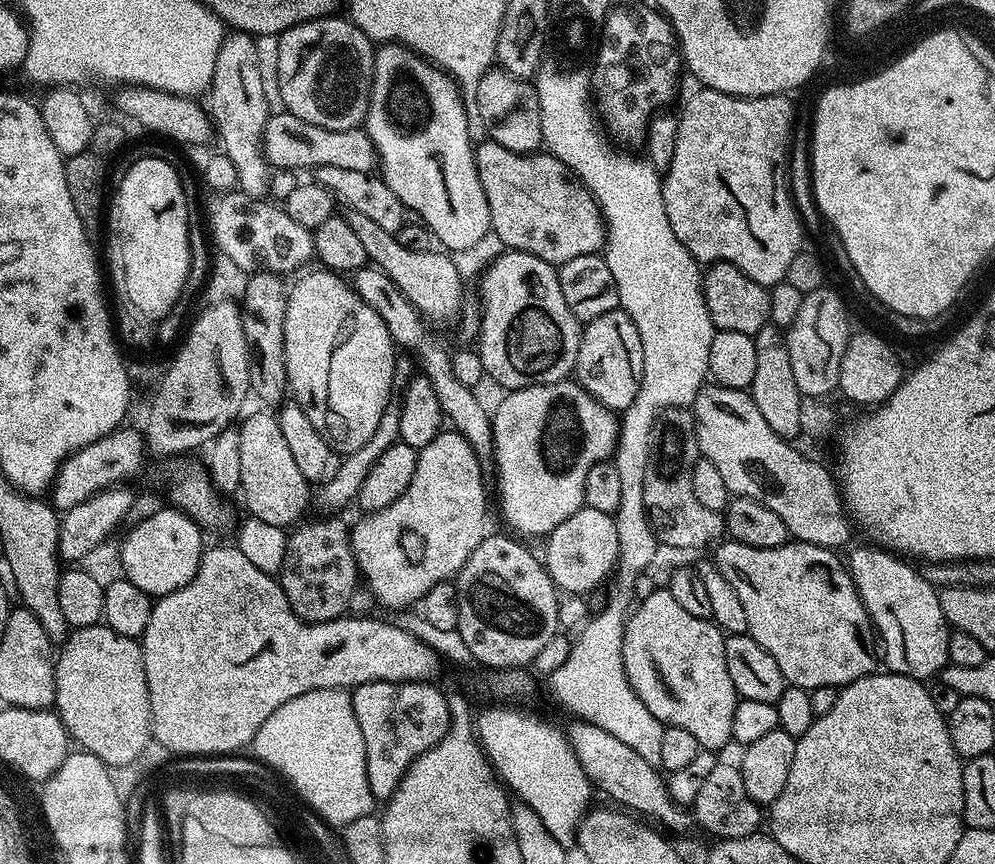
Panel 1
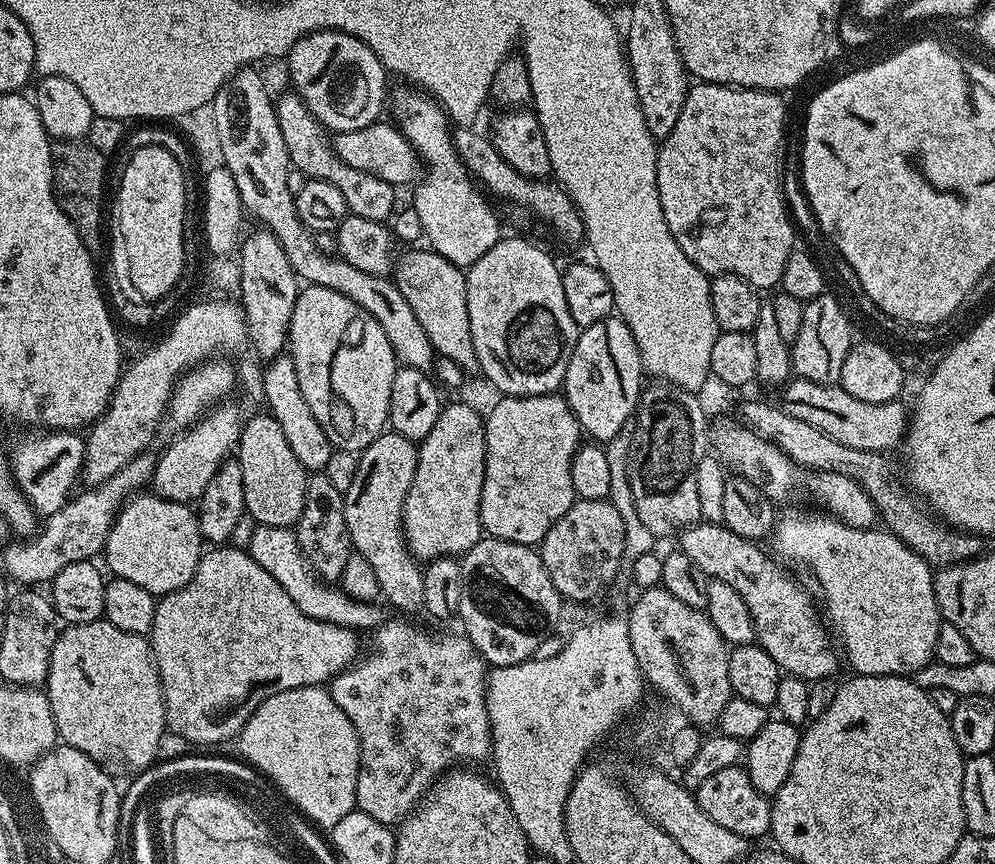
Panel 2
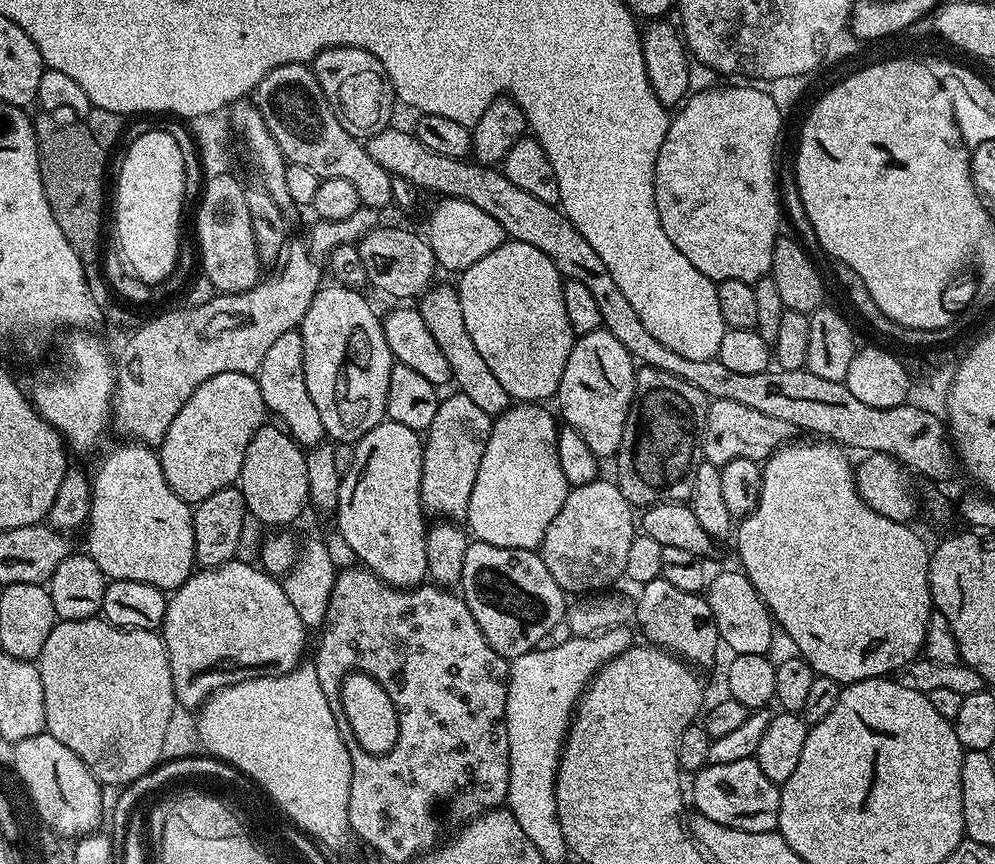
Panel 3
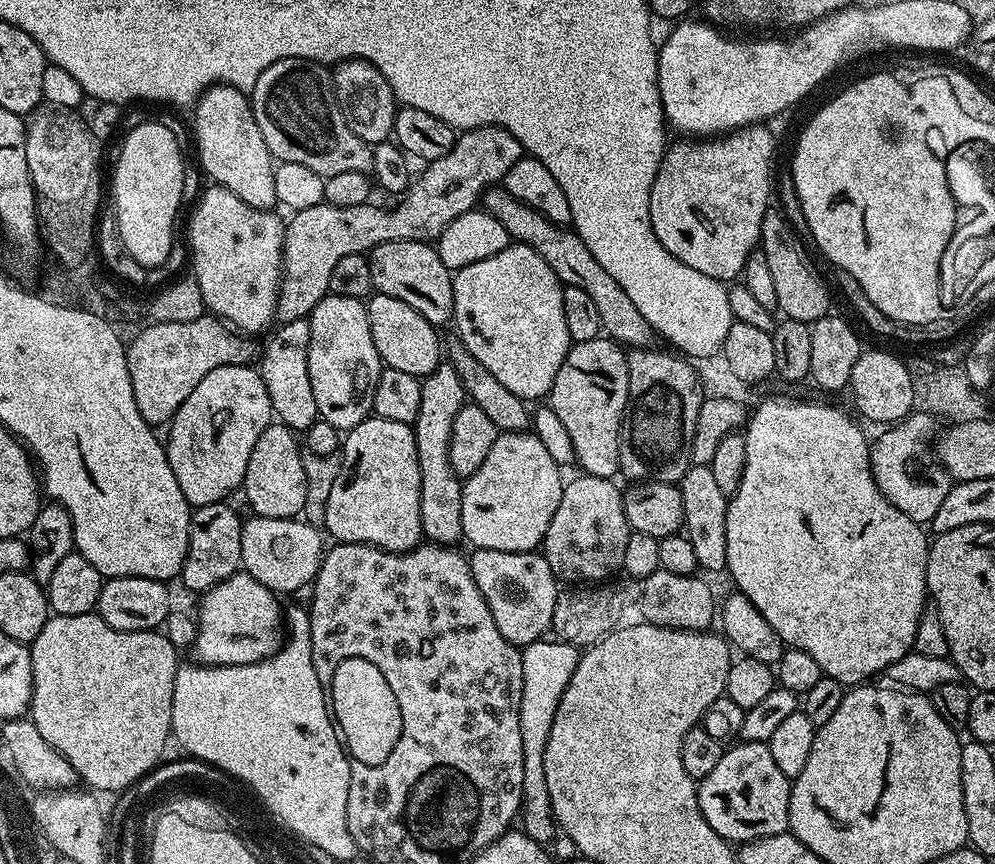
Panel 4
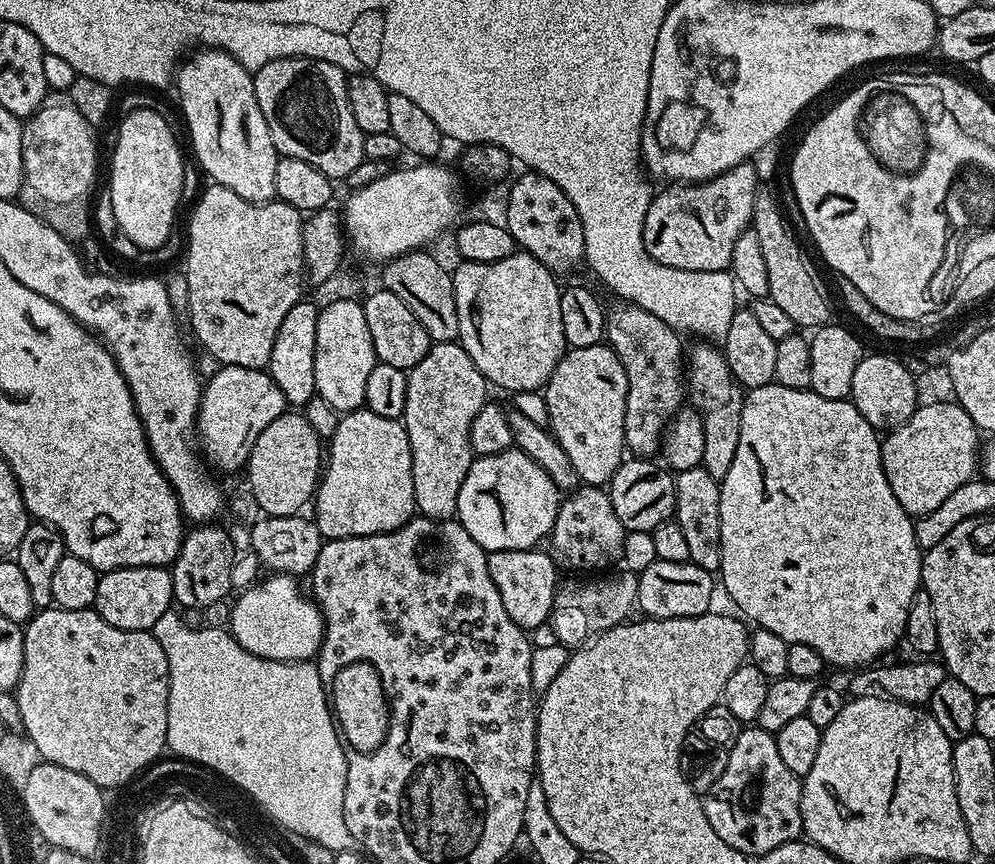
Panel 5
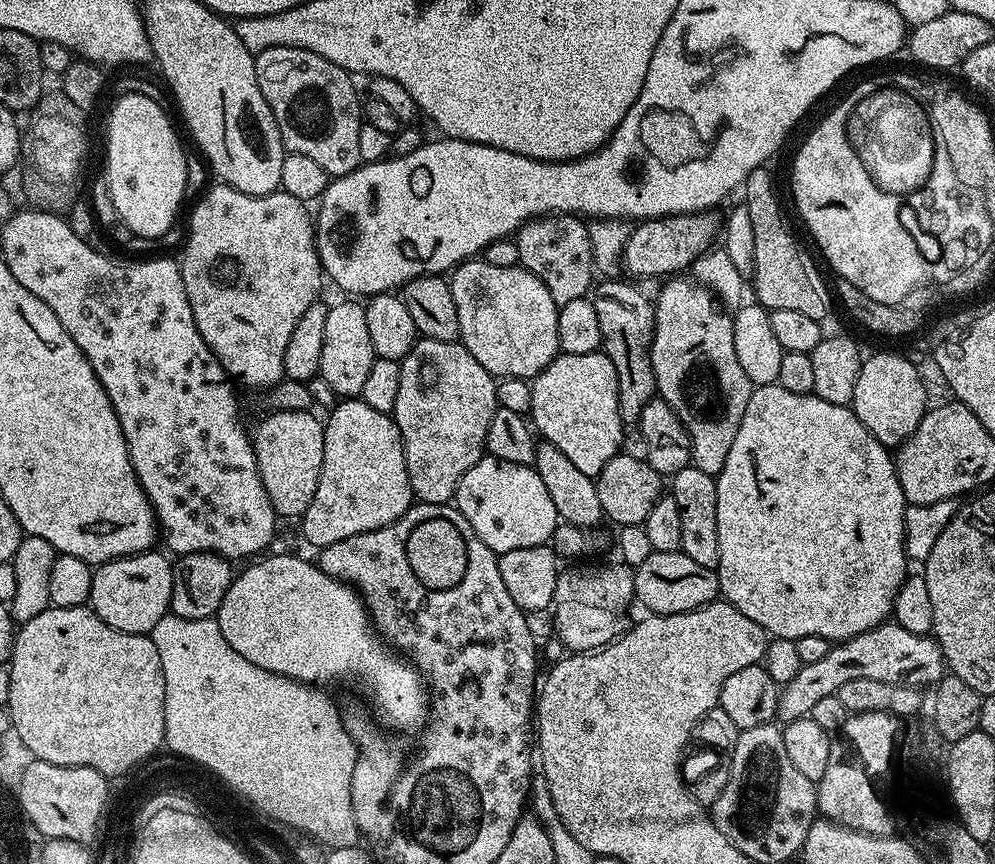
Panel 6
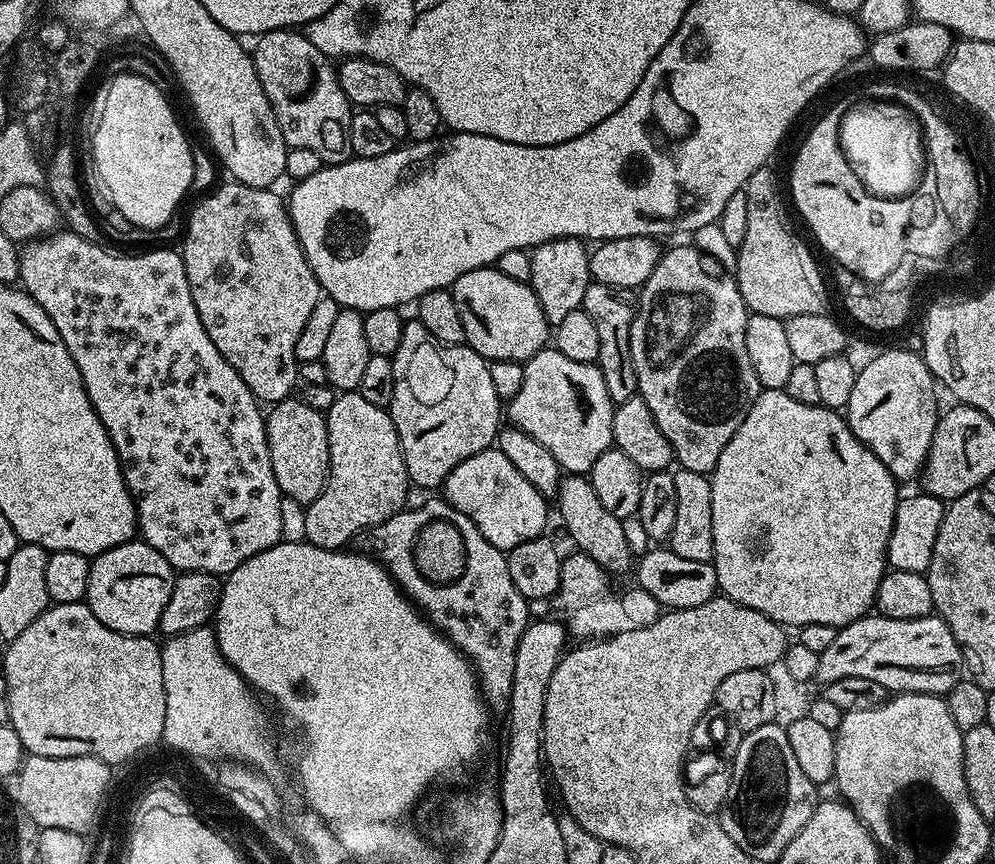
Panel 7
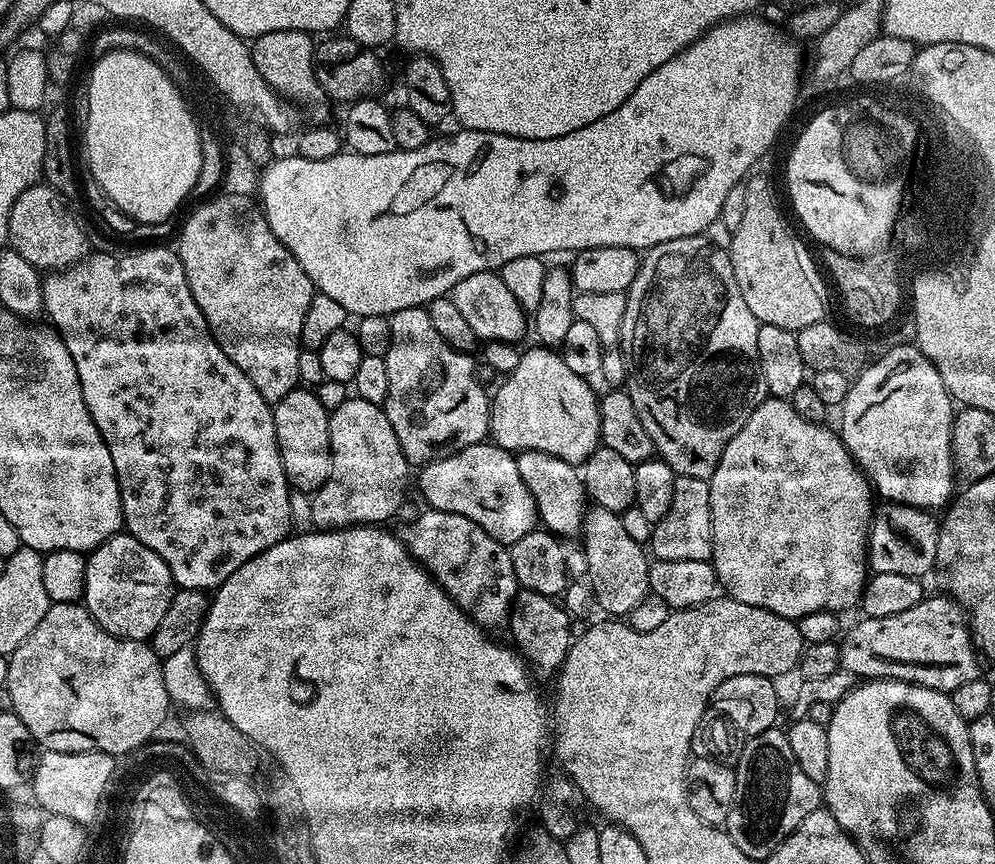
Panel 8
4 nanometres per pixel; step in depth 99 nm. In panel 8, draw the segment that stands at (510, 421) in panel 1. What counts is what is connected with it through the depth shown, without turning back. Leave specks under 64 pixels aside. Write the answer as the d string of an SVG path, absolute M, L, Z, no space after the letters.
M494 442L466 446L461 452L432 460L419 472L420 492L429 509L462 514L462 518L482 526L499 544L511 546L537 527L534 498L530 498L530 490L518 474L515 455Z

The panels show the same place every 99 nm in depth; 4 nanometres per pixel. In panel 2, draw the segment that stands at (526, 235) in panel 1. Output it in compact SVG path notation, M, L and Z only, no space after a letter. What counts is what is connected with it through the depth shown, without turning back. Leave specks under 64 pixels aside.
M460 126L452 134L452 144L456 148L458 158L467 168L469 176L479 181L489 193L492 191L494 195L501 196L502 199L509 200L510 203L517 204L528 212L533 212L542 223L552 227L552 232L558 239L579 241L584 234L584 223L580 217L580 211L559 183L548 184L549 182L544 180L532 180L528 176L518 174L518 170L514 170L500 157L491 139L485 133L483 136L474 127Z

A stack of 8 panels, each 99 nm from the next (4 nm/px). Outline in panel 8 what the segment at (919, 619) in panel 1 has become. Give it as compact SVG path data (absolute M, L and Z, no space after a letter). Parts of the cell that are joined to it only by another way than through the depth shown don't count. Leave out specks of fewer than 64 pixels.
M766 398L756 407L754 414L730 438L726 450L722 450L722 458L714 470L712 479L708 481L710 490L710 514L712 515L712 558L711 564L716 567L716 578L721 589L724 588L729 597L738 602L746 602L746 606L758 606L762 610L770 610L787 620L801 620L806 614L815 612L843 613L843 608L859 605L860 596L864 592L864 581L870 575L868 563L868 528L872 524L874 511L874 493L872 485L865 478L860 467L852 460L852 455L840 440L839 431L828 429L827 423L811 424L787 400Z

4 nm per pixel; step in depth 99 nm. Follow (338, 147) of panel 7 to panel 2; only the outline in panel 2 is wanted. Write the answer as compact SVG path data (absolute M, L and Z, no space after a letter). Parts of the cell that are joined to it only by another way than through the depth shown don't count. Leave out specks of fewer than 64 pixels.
M288 90L285 96L277 95L274 103L291 167L301 171L307 179L325 180L330 182L330 186L338 186L338 191L346 197L346 206L351 215L370 218L370 222L379 224L391 221L398 208L397 185L382 182L382 178L374 178L374 174L366 174L366 170L354 170L354 166L346 166L346 162L342 162L342 158L338 158L338 154L332 149L330 136L324 125L316 121L312 111L295 91Z

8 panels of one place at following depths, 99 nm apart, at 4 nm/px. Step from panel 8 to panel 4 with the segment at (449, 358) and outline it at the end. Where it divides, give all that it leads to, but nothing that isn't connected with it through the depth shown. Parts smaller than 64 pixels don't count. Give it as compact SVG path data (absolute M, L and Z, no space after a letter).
M444 362L423 377L420 389L422 406L418 406L418 418L414 425L420 471L420 530L429 541L456 546L464 535L462 480L450 466L450 430L458 410L466 402L464 387L452 365Z

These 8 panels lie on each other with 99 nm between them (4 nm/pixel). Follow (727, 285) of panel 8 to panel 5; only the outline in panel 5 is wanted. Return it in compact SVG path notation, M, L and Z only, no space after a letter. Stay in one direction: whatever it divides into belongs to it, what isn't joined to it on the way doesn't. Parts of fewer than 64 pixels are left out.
M704 346L708 348L696 348L686 356L686 396L691 407L704 417L704 429L706 430L706 450L704 451L704 463L702 467L710 474L710 478L721 481L726 478L730 465L734 463L734 454L738 450L738 438L740 437L740 412L744 409L745 393L742 391L735 378L732 377L730 366L726 362L723 351L716 346Z

